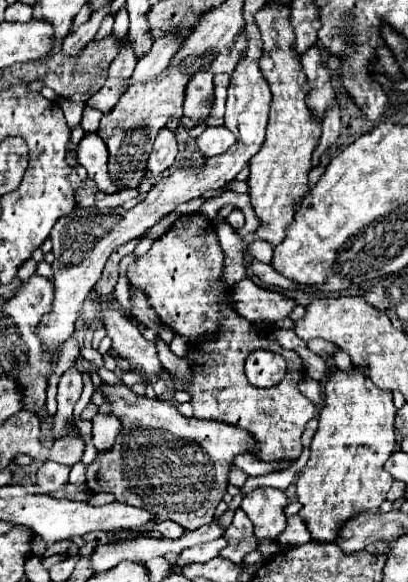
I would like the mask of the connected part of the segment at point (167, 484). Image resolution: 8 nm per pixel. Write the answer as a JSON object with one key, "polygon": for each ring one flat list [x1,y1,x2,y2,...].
{"polygon":[[103,383,105,401,111,403,111,415,121,421,121,431,111,449,97,453,95,461,87,467,87,489,89,493,113,493,117,501,149,509,157,521,171,519,181,525,185,531,199,529,205,523,213,521,217,503,225,495,227,475,233,469,233,457,255,447,253,437,245,429,217,421,199,421,195,417,183,417,175,405,161,399,147,399,145,395,135,395,125,385,107,385]]}

